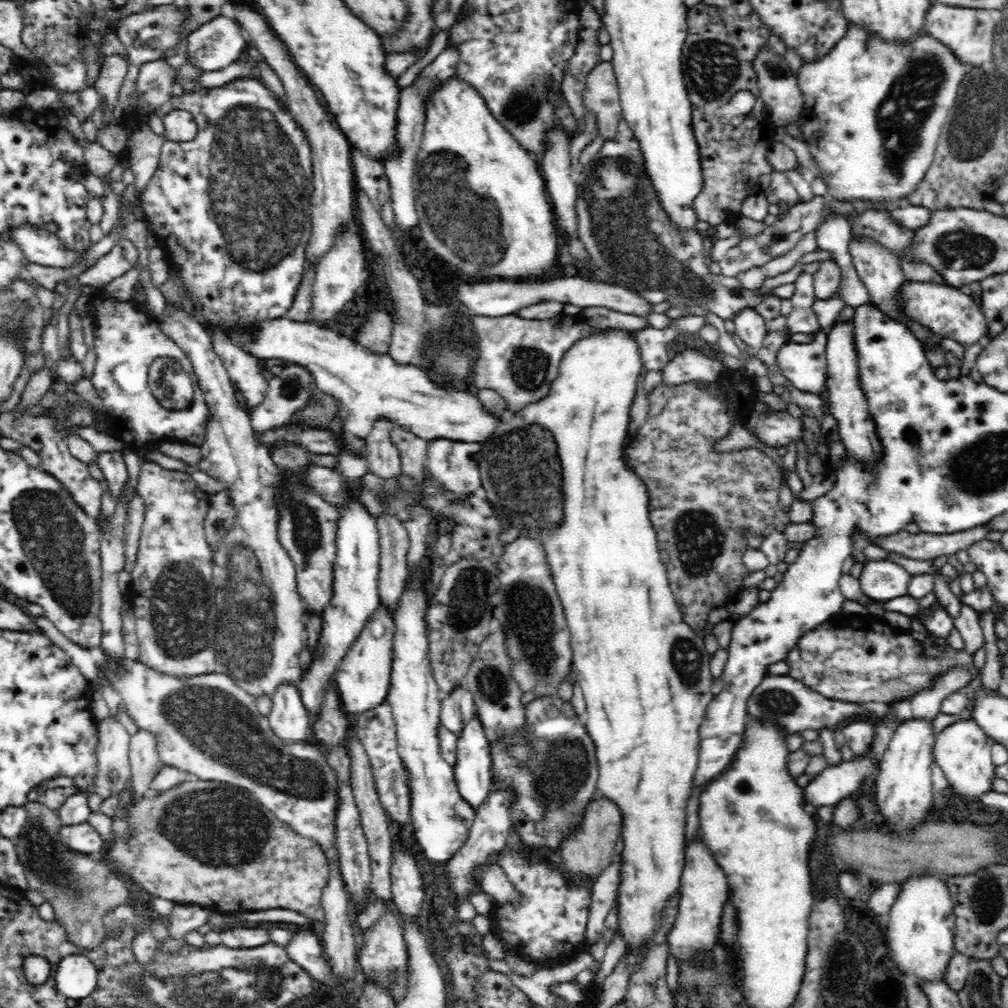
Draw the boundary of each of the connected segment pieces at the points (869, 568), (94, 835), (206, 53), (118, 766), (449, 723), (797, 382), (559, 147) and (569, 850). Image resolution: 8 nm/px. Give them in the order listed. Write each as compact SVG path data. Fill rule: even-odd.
M885 558L864 563L858 579L866 596L876 601L887 601L908 595L911 574Z
M89 823L62 826L59 830L59 838L74 852L84 853L91 857L99 855L107 845L100 836L100 832Z
M220 15L192 31L186 41L191 64L214 72L242 58L249 39L234 18Z
M112 716L98 723L97 747L97 776L95 777L95 790L102 799L116 797L126 790L126 783L132 778L129 758L130 735Z
M461 687L454 689L448 696L442 696L440 720L442 726L454 733L456 738L462 732L463 726L470 722L477 712L473 696Z
M822 332L812 342L788 342L776 354L780 373L798 390L805 391L806 394L822 394L822 398L826 398L826 386L822 385L827 380L827 360L824 349L826 345L827 337Z
M552 131L547 138L551 147L543 154L544 161L540 167L543 174L545 185L547 188L547 196L553 204L555 221L560 226L560 230L564 230L564 234L569 236L566 241L577 238L577 220L575 202L578 198L578 187L571 179L570 175L570 148L568 147L568 137L564 131Z
M609 798L592 800L589 802L589 806L585 808L585 814L581 820L573 824L569 831L566 832L568 838L560 839L562 868L568 874L597 877L616 859L614 846L616 846L618 838L621 837L623 818L618 805L610 801Z

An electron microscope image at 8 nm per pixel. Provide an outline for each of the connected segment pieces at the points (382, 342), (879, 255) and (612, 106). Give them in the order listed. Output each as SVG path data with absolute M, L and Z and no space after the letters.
M384 308L372 310L366 318L364 328L360 328L353 340L374 352L388 353L393 332L391 315Z
M854 239L850 243L849 253L852 255L859 278L869 293L869 304L878 308L884 315L894 318L894 321L900 321L902 325L907 326L907 329L913 332L924 350L942 350L939 336L926 330L926 326L918 325L918 322L915 322L913 318L908 318L906 314L903 314L901 290L905 283L905 277L896 255L872 239L862 239L861 241Z
M600 61L588 74L584 104L585 108L596 112L600 136L613 139L623 114L612 62Z

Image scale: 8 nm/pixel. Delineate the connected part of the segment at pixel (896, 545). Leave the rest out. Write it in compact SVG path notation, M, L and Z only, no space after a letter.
M980 525L970 530L950 534L918 533L907 531L890 534L889 537L876 538L877 546L886 552L897 553L914 560L938 558L942 555L955 556L959 550L970 550L973 542L986 538L986 527Z

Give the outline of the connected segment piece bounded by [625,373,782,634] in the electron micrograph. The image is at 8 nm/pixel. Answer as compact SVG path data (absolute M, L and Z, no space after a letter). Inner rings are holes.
M725 373L716 382L705 384L684 382L670 385L660 382L649 394L650 409L645 423L639 428L640 432L636 432L636 438L630 442L628 450L625 450L634 473L642 478L649 490L649 515L657 533L658 549L667 570L671 591L683 619L698 634L704 630L710 613L734 599L744 588L745 579L753 573L744 566L744 552L749 549L761 550L762 541L774 532L776 526L776 506L782 480L774 461L755 447L728 452L715 450L715 444L725 439L733 431L733 426L739 424L736 421L736 402L733 406L733 402L725 402L724 399L729 398L729 390L738 390L742 382L745 382L746 396L750 396L753 388L750 378L731 373ZM668 432L670 438L676 440L674 450L648 450L654 448L650 444L658 444L658 438L664 436L666 440ZM742 528L749 530L749 537L743 541L740 539Z

